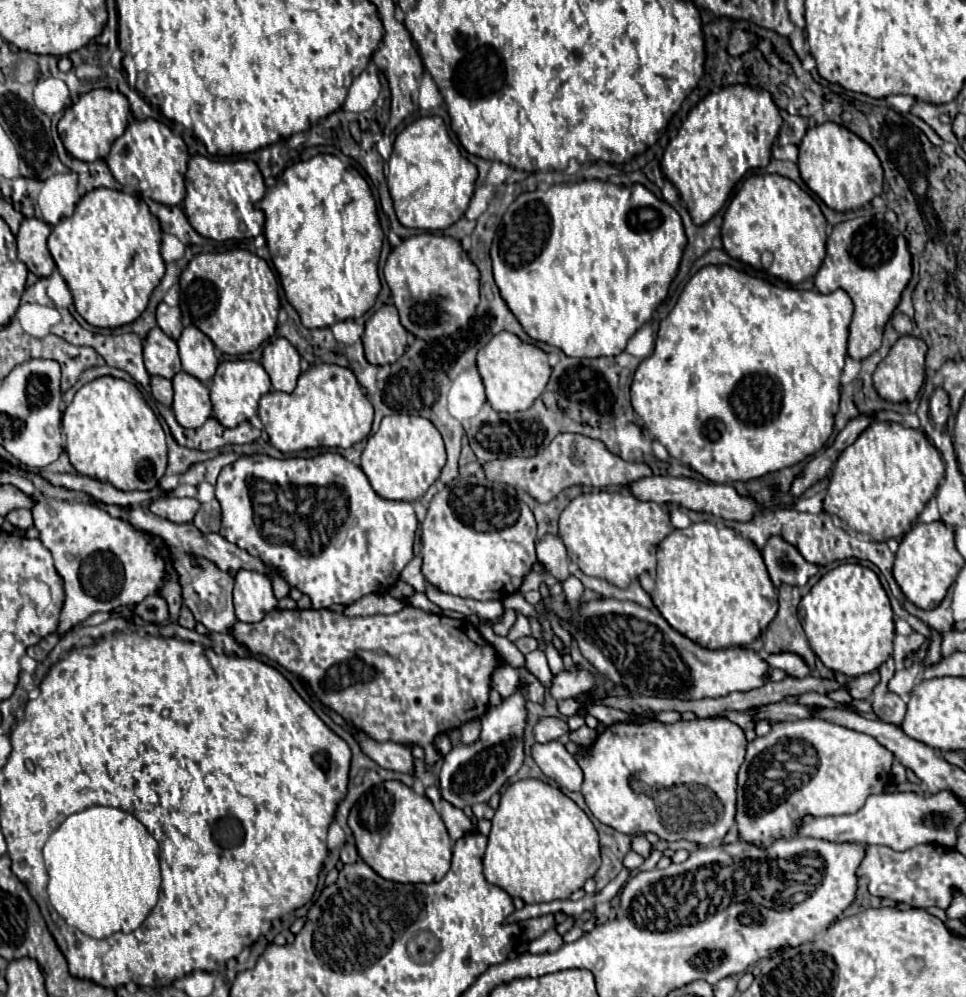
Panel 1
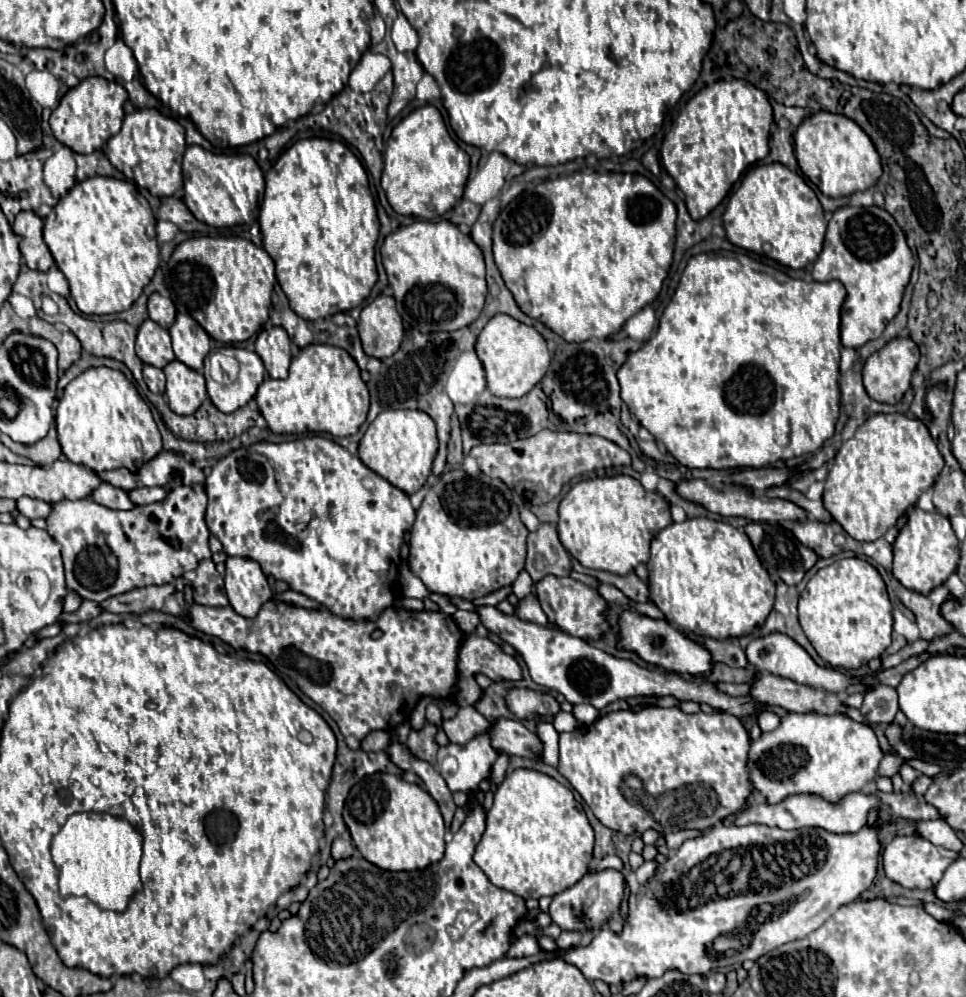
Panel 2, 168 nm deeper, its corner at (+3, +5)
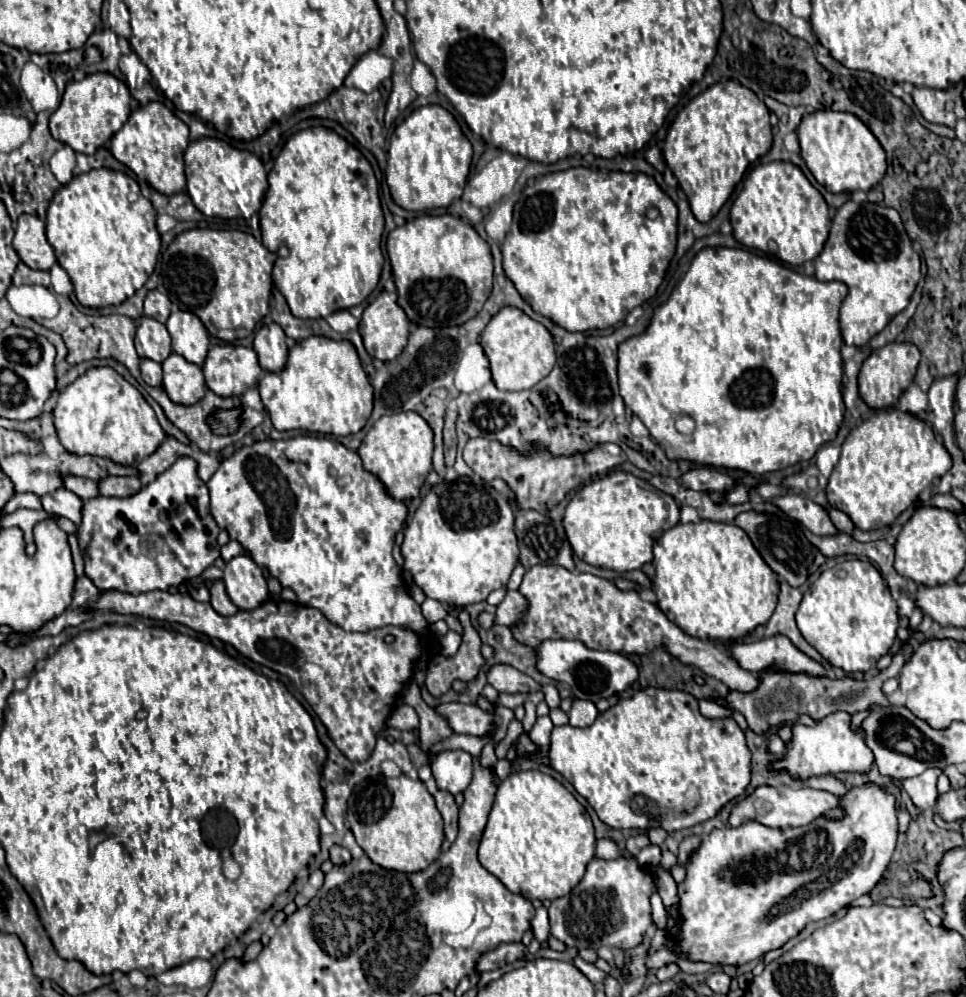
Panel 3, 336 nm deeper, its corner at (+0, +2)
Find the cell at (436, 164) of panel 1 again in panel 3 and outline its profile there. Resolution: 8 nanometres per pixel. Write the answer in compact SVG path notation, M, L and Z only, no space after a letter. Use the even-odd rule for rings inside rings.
M429 104L409 114L393 132L388 144L385 180L397 206L425 212L447 208L459 200L469 176L473 148L457 120L441 106Z

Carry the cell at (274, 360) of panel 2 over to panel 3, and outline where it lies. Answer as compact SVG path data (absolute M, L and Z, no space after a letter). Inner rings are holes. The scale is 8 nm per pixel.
M265 324L255 334L253 348L257 344L259 364L265 372L281 372L287 364L287 336L279 324Z

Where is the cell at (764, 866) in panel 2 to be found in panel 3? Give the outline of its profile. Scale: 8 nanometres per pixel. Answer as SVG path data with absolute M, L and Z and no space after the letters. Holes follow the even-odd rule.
M867 784L867 786L855 786L851 788L843 798L841 804L845 806L847 816L841 822L829 822L827 818L817 818L817 822L811 822L809 826L801 826L801 828L785 828L785 830L773 830L767 828L759 822L745 822L739 828L733 826L725 826L719 830L713 830L707 836L707 842L703 838L703 842L699 844L699 848L695 848L685 864L685 880L681 884L677 884L677 898L679 898L679 912L677 916L667 912L667 926L665 928L657 928L655 926L655 934L651 938L651 946L649 946L649 956L655 954L657 950L669 950L669 944L673 944L673 952L675 954L683 954L687 956L687 960L691 962L709 962L709 964L729 964L729 966L737 966L737 964L745 964L751 960L761 958L761 954L767 954L771 950L777 950L781 946L785 946L791 938L799 936L801 930L809 924L809 922L817 922L823 918L829 918L831 914L835 914L841 906L857 900L863 894L869 894L875 884L879 882L879 878L883 876L893 850L895 850L895 842L897 842L897 810L895 810L895 798L891 794L887 794L883 788L875 786L875 784Z

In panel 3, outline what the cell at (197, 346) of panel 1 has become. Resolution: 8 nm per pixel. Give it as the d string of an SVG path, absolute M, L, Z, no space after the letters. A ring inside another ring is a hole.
M173 310L165 326L173 340L173 352L183 356L187 362L203 366L209 352L209 334L201 320L195 314Z

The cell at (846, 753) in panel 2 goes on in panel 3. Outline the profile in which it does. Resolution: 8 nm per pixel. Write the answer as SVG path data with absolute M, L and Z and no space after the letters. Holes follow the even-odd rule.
M837 712L819 720L815 726L793 726L793 738L787 744L783 760L773 760L769 764L771 772L785 770L793 780L807 780L811 776L827 776L827 774L867 774L875 764L873 752L865 744L863 728L851 728L851 714Z

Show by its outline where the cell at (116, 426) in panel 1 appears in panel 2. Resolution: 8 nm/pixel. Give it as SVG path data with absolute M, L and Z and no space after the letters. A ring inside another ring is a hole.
M92 367L72 379L56 409L56 429L62 453L96 473L128 467L138 469L162 451L160 431L136 387L124 373L108 367Z

